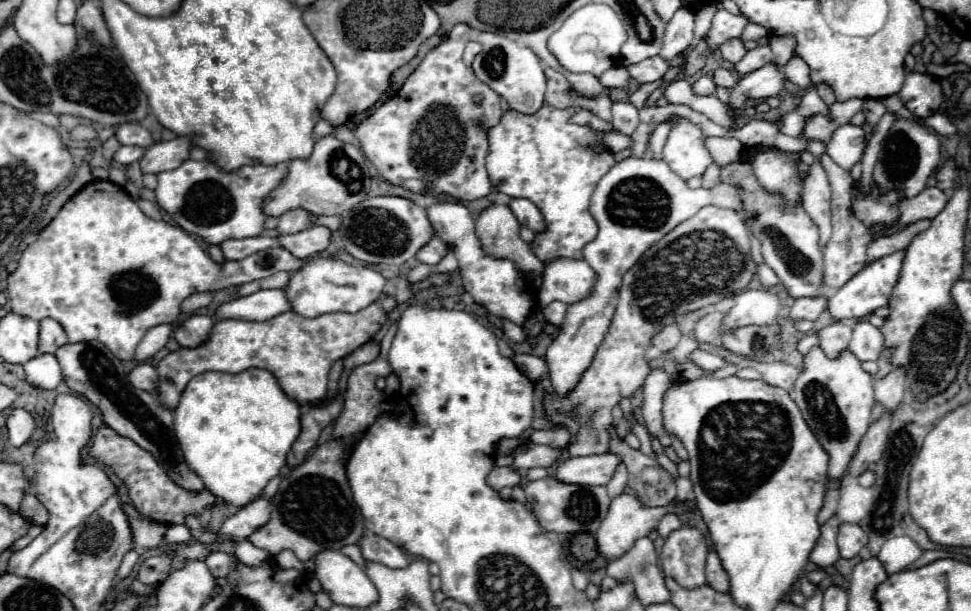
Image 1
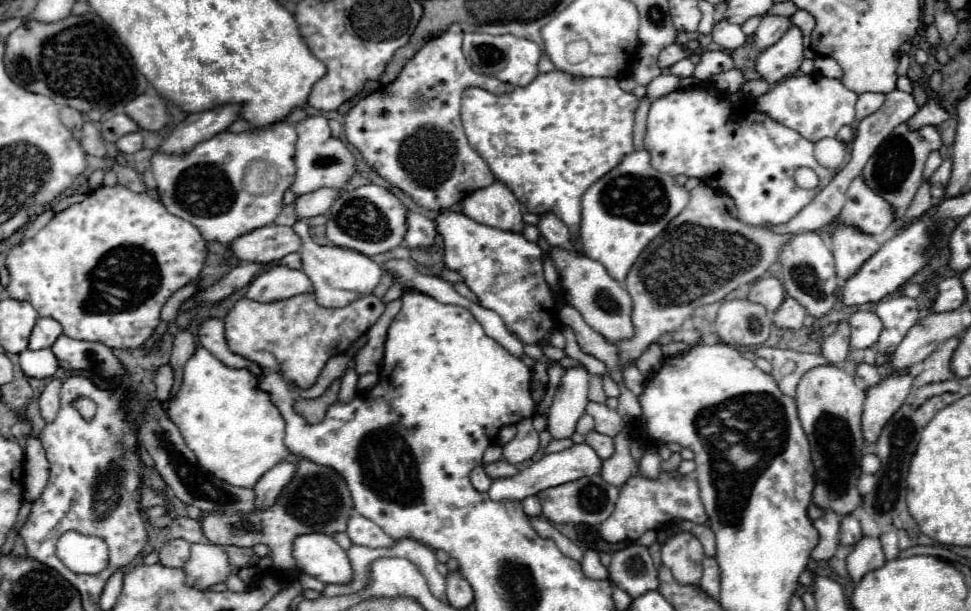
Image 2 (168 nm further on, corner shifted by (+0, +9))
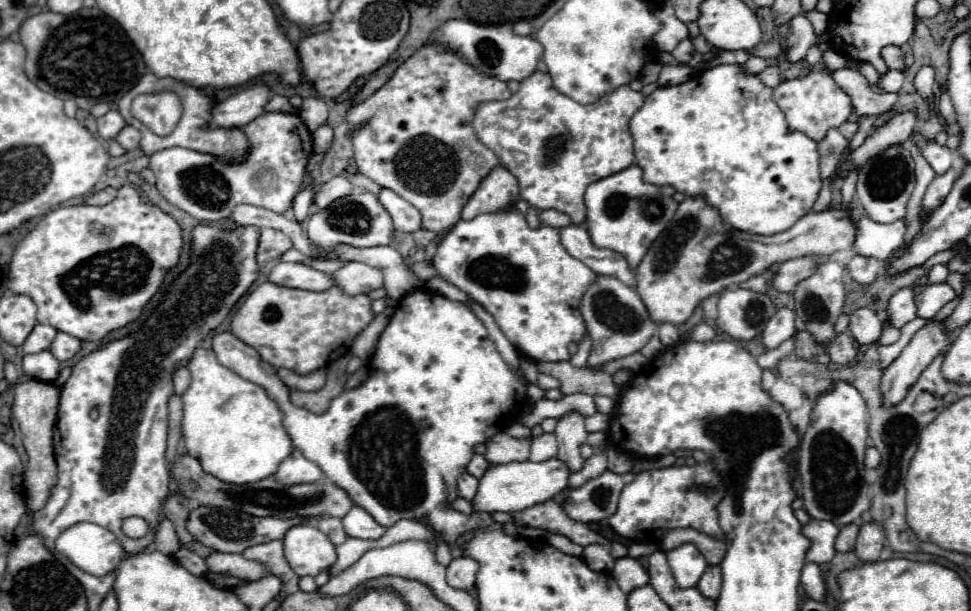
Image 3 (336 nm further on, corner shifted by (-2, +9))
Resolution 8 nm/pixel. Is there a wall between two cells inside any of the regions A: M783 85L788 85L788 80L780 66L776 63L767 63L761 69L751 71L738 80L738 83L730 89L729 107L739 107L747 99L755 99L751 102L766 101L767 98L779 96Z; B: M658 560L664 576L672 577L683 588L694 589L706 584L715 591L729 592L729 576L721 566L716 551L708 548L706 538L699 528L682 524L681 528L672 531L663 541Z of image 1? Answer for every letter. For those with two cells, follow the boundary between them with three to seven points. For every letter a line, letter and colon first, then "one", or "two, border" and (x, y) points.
A: one
B: two, border (709, 549), (705, 557), (704, 568), (706, 584)

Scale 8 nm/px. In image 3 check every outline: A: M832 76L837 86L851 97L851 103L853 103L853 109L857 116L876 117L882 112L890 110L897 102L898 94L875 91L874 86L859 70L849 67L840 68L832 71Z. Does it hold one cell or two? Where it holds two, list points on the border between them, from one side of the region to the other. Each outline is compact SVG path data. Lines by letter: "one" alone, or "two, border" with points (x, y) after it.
A: one

